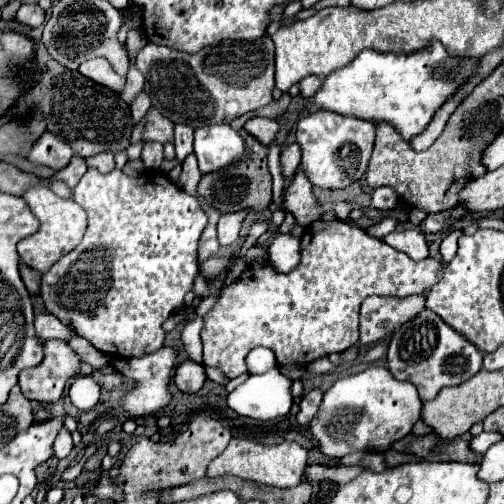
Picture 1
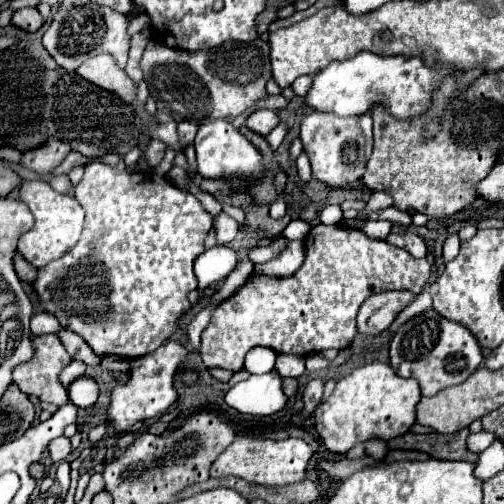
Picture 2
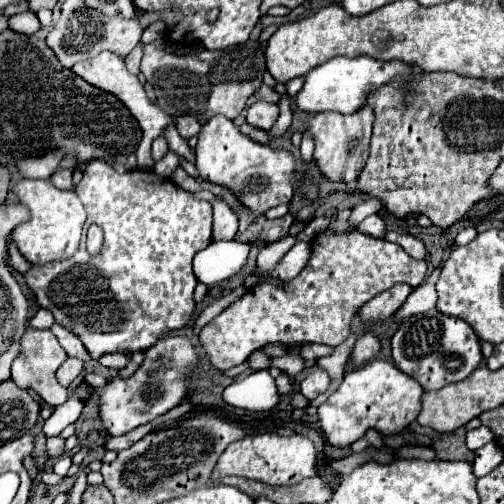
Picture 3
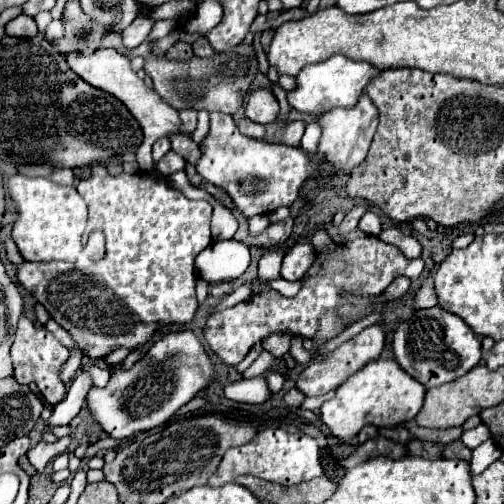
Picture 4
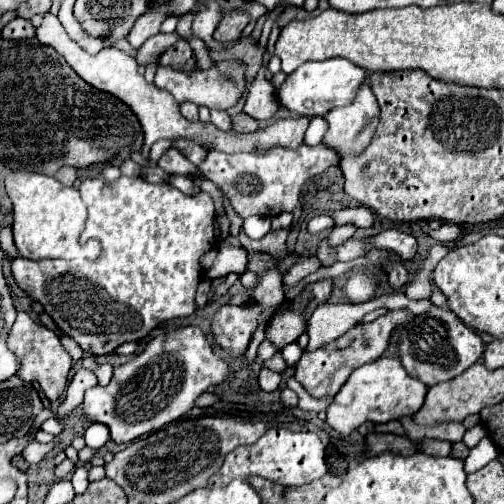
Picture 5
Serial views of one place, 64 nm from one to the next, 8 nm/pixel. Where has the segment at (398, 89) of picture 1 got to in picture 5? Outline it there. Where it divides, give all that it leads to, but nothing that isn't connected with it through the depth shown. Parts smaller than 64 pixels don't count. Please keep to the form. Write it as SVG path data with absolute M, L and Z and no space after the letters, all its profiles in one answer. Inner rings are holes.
M330 58L322 62L306 62L300 68L296 68L278 88L278 102L280 106L288 108L290 112L296 112L300 116L324 116L336 106L350 104L356 96L356 88L364 80L366 70L344 60L344 58Z

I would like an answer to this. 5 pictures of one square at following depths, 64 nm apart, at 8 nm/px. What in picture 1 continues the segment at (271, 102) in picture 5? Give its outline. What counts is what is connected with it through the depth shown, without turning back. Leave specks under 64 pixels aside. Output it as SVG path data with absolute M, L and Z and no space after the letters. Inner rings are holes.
M254 116L254 118L250 118L246 124L244 124L244 128L248 130L248 132L252 132L252 136L256 136L262 144L270 144L272 142L272 138L276 136L276 132L278 132L278 122L274 120L274 118L266 118L266 116Z

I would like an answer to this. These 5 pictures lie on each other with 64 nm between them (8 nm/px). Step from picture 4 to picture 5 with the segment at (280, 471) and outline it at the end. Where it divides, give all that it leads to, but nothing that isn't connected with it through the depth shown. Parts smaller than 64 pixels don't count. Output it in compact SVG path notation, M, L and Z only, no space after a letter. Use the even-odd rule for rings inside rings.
M270 428L258 442L250 446L240 446L228 452L218 474L212 476L212 486L226 486L234 478L262 476L284 486L302 486L312 480L322 478L328 472L326 466L326 446L314 432L292 432L286 428Z

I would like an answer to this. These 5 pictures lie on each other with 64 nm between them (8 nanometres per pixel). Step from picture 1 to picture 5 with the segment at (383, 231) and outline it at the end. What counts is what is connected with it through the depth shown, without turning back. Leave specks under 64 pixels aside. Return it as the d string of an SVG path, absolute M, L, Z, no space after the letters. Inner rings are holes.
M358 206L358 208L344 208L344 210L332 210L330 216L334 218L334 224L336 226L342 226L342 224L354 224L354 226L372 226L374 224L374 214L364 208L364 206Z

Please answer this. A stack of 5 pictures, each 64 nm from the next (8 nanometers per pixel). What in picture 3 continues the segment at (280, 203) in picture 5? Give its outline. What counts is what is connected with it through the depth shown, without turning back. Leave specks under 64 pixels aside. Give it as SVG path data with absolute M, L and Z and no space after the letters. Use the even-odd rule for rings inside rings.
M220 114L212 116L198 134L196 168L200 172L200 178L234 190L242 206L250 208L256 214L264 214L266 210L278 204L288 204L292 200L298 162L300 158L294 152L270 148L250 140L248 136L238 132L238 126L234 126L232 120Z

